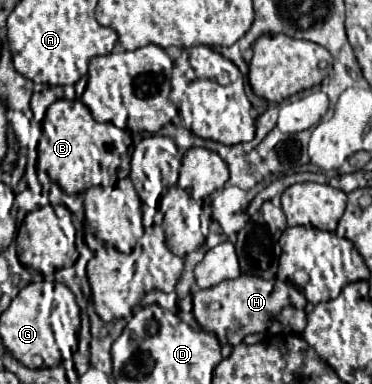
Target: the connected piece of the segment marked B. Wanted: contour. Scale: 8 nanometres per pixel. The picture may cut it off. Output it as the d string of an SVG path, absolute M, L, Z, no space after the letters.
M57 100L51 108L47 108L47 116L43 120L43 136L37 146L37 168L47 172L63 192L81 194L91 186L116 184L120 156L125 156L127 160L131 144L131 134L126 129L95 122L89 108L81 100Z

